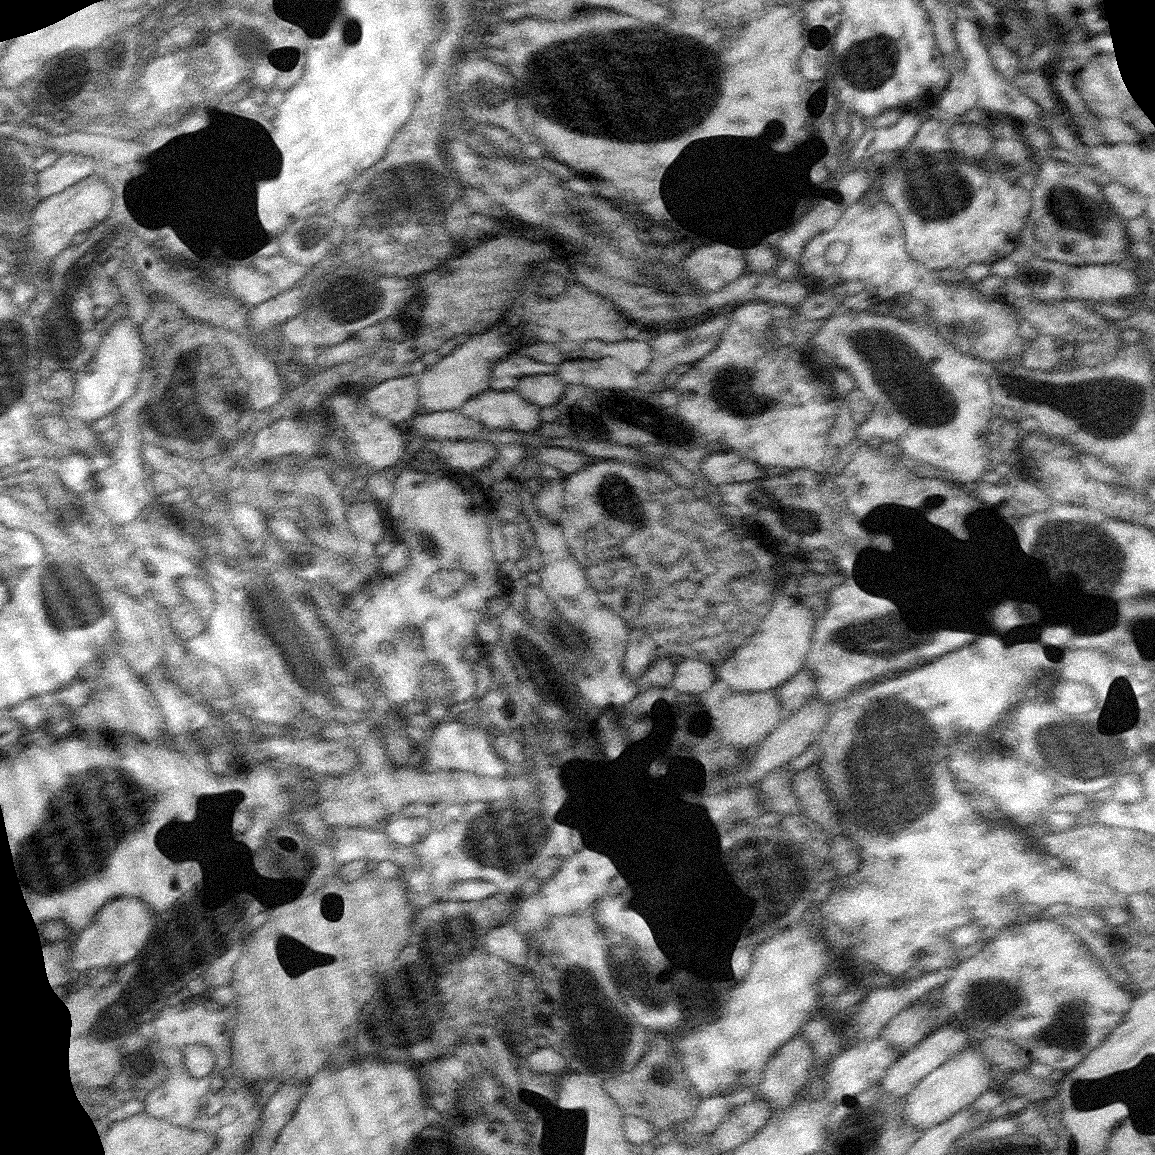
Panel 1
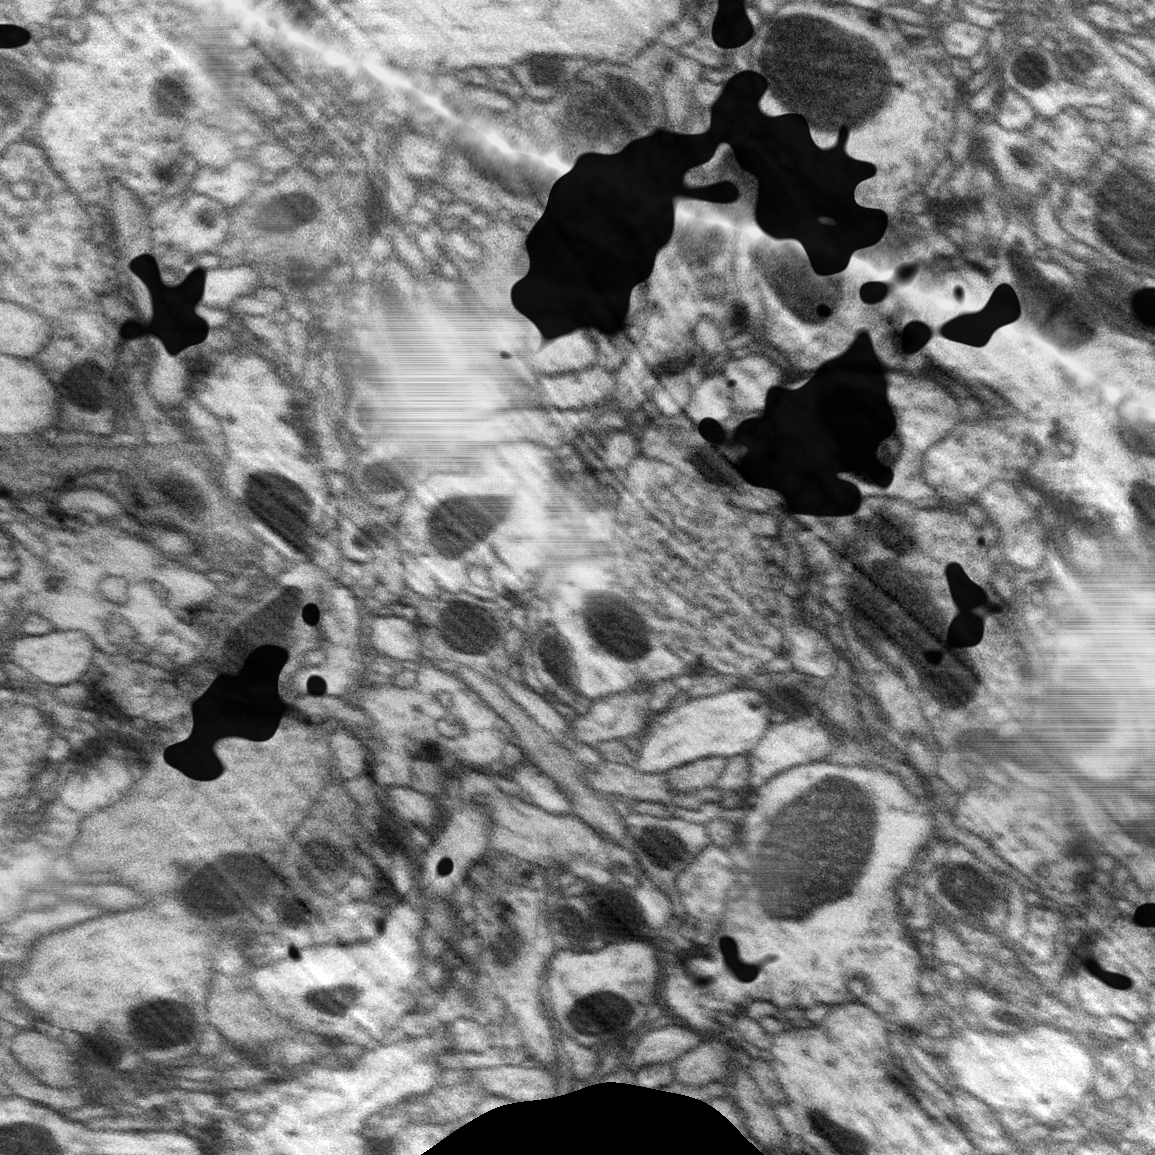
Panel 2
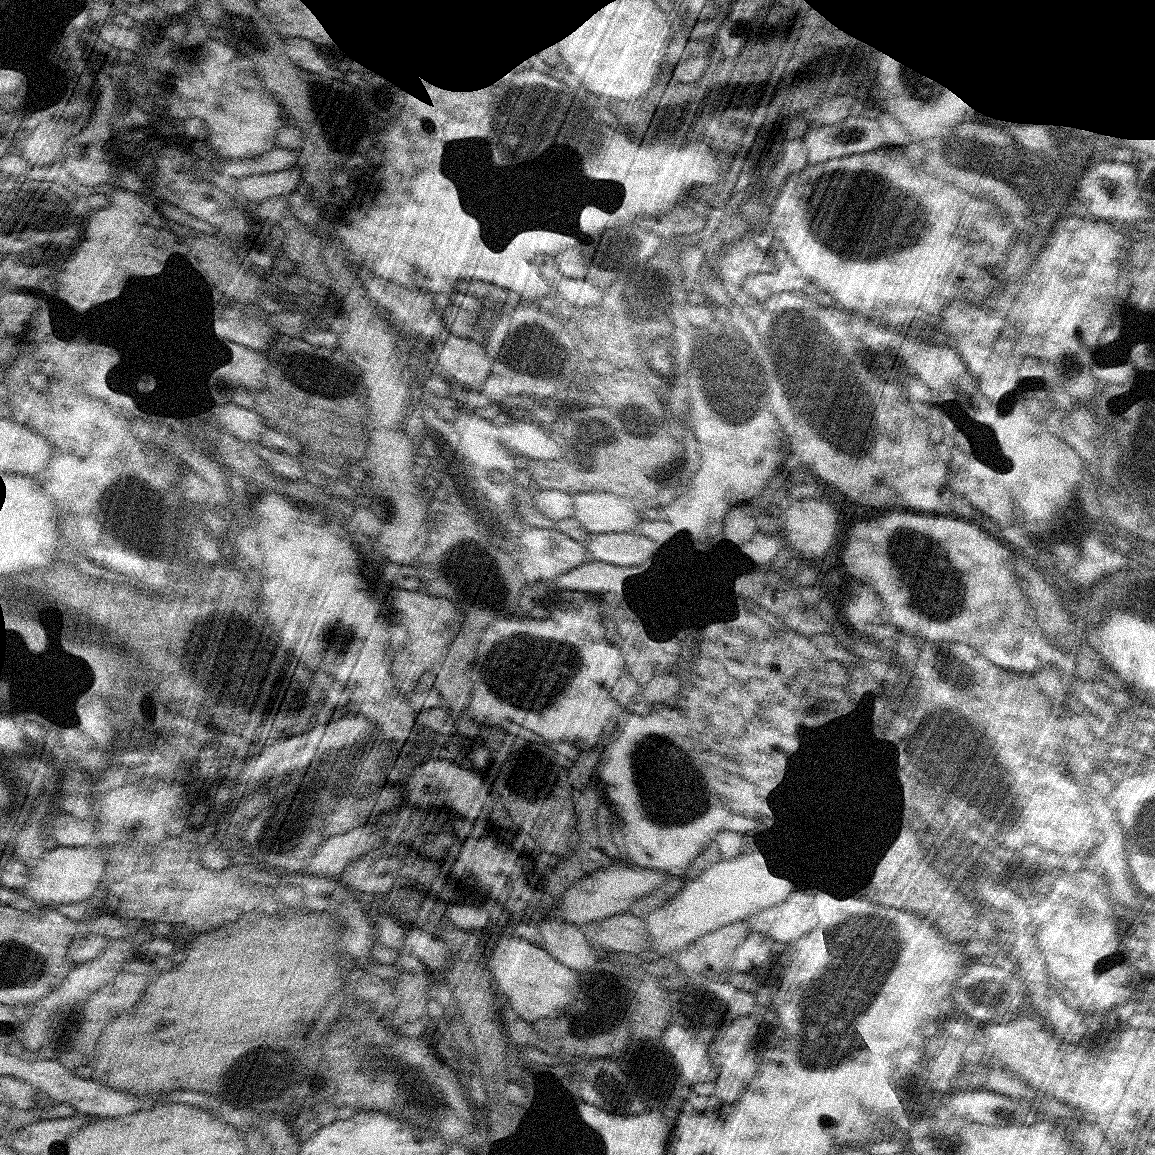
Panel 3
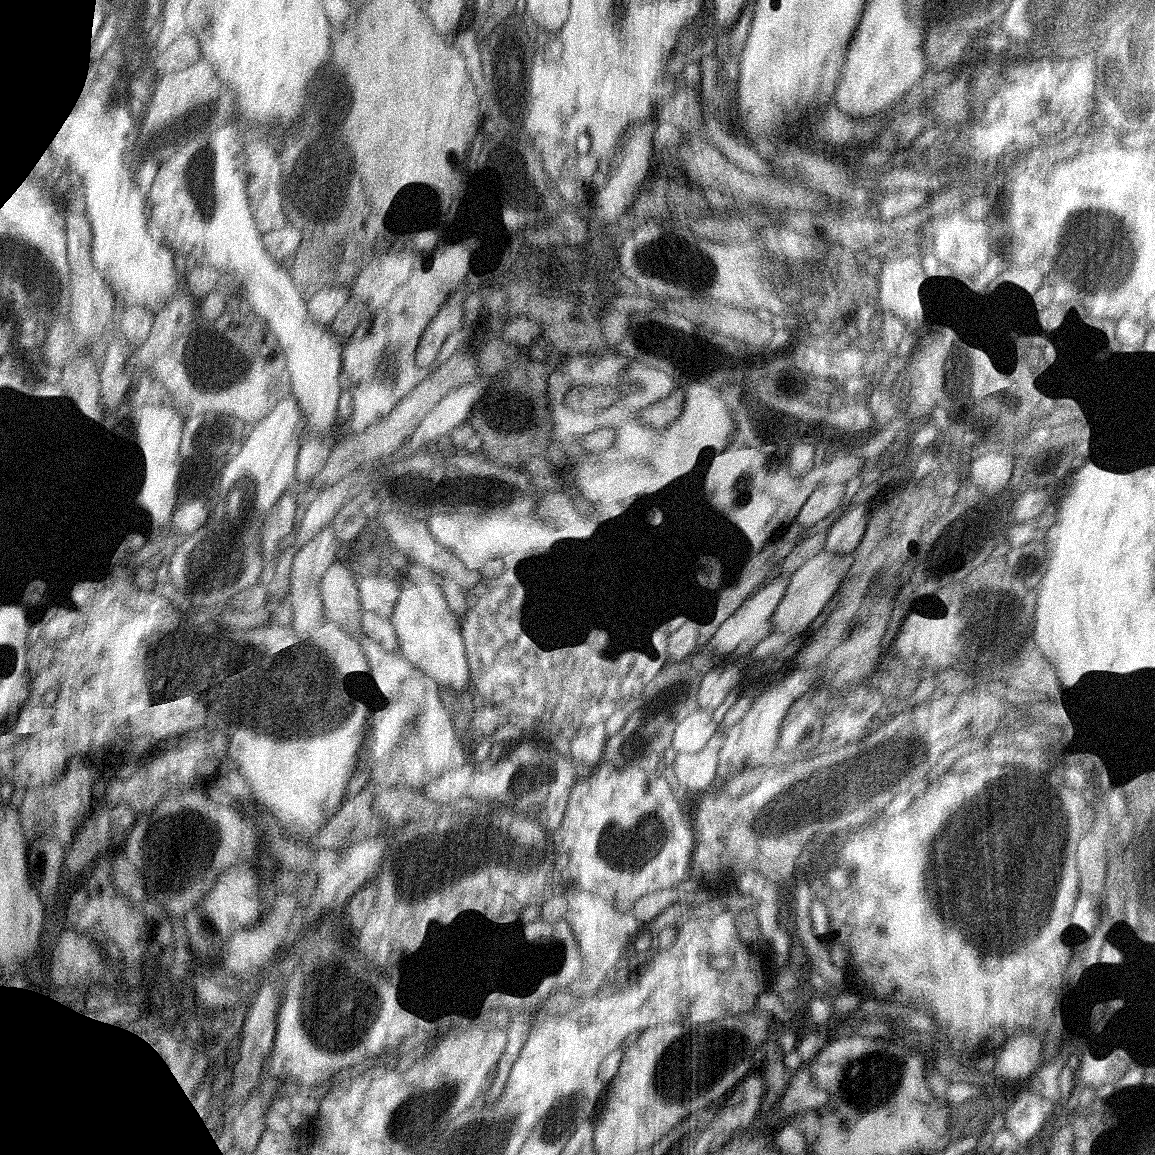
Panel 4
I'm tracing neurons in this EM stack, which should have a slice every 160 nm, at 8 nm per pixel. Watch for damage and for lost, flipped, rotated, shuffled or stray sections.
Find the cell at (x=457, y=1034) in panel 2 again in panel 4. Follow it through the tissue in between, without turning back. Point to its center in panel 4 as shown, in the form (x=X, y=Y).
(x=136, y=324)

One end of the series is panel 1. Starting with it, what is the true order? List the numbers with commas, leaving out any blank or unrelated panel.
1, 4, 2, 3

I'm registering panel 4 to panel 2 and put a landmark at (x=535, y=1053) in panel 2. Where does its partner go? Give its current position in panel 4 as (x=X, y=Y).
(x=107, y=365)

